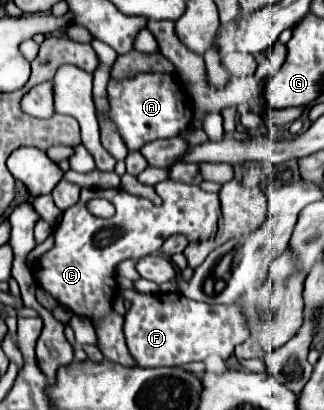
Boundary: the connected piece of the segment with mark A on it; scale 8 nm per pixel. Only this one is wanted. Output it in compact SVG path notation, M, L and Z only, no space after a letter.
M147 73L131 81L109 81L107 93L111 103L109 117L117 123L127 149L141 149L141 145L145 145L147 141L175 137L185 131L193 119L189 97L183 93L177 79L173 79L171 75Z

